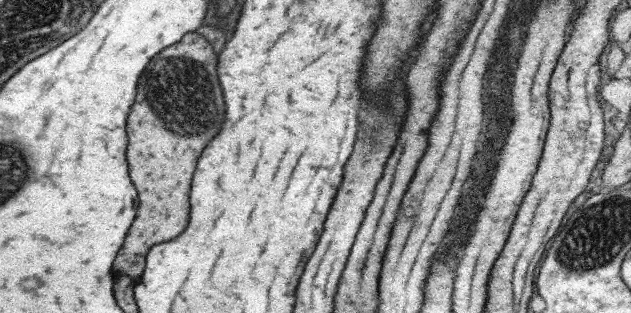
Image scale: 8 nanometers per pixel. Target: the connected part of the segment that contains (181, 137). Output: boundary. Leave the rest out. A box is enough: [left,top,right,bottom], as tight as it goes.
[115,32,225,282]

